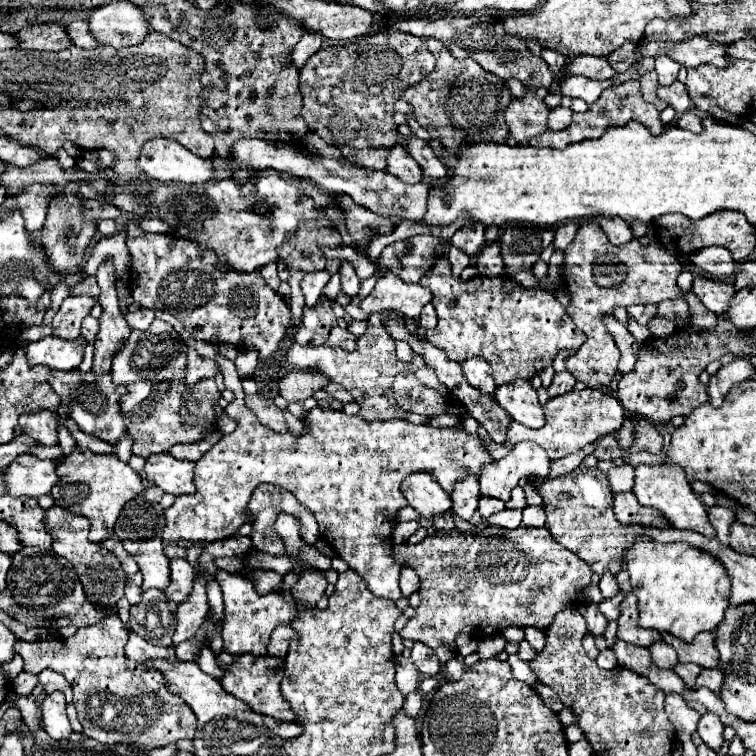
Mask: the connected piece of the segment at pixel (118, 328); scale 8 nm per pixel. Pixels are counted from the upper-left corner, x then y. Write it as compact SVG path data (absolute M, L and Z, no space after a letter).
M106 260L98 268L98 286L102 288L102 294L98 298L98 304L104 308L100 316L100 332L94 340L94 366L92 372L97 375L109 374L112 368L114 354L122 348L126 338L130 336L130 326L126 324L120 302L116 294L116 274L112 260Z

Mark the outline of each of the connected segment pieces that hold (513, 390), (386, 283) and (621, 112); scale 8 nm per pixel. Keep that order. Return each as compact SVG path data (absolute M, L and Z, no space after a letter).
M516 380L512 384L498 386L494 400L520 424L528 428L542 428L546 424L544 410L538 402L536 390L528 380Z
M392 272L382 276L374 290L360 302L360 310L364 314L396 310L408 318L418 318L420 310L430 302L428 288L420 284L406 284Z
M624 82L624 84L620 84L620 86L610 86L610 88L606 88L604 92L602 92L602 96L584 112L584 114L574 114L574 120L572 120L572 124L566 128L566 130L560 130L560 132L544 132L544 134L540 134L540 136L534 136L532 140L528 140L528 144L530 146L538 146L538 148L566 148L568 144L574 144L574 142L582 142L582 140L586 140L586 138L600 138L602 134L604 134L604 130L606 128L610 128L610 126L620 126L620 124L626 124L626 122L630 122L630 120L636 120L636 122L640 122L640 124L644 124L652 134L656 134L658 136L658 132L660 130L664 130L664 124L662 124L662 120L660 120L660 112L652 106L652 104L648 104L648 102L644 102L644 98L640 96L640 86L638 86L638 82Z

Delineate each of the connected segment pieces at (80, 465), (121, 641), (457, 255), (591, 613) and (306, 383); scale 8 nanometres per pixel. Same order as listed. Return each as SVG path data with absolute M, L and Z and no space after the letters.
M75 450L56 467L60 482L52 488L52 498L58 506L76 512L90 520L90 540L102 542L114 534L114 524L126 502L144 494L142 478L114 454L94 454L90 450Z
M112 614L92 626L78 628L72 638L56 638L52 642L18 640L16 654L24 660L24 672L40 674L40 670L50 668L70 682L84 734L100 744L124 742L152 750L182 738L192 740L196 732L194 712L170 694L160 670L146 668L142 662L126 658L124 648L128 634L128 626L118 614Z
M450 248L450 252L448 252L448 260L452 262L452 274L454 276L460 276L460 272L466 268L466 266L470 266L472 264L472 258L468 256L468 254L464 254L464 252L460 252L458 248Z
M584 604L580 606L580 614L584 616L586 624L588 624L588 632L592 636L600 636L608 624L608 620L604 618L604 614L600 612L598 604Z
M288 372L280 384L278 394L288 402L298 402L310 398L316 390L324 390L330 382L318 372Z

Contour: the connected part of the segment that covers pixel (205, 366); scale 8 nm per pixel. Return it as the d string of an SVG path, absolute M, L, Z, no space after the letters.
M188 348L188 370L186 370L186 384L194 386L204 378L214 378L218 374L218 364L212 358L202 358L196 350Z

